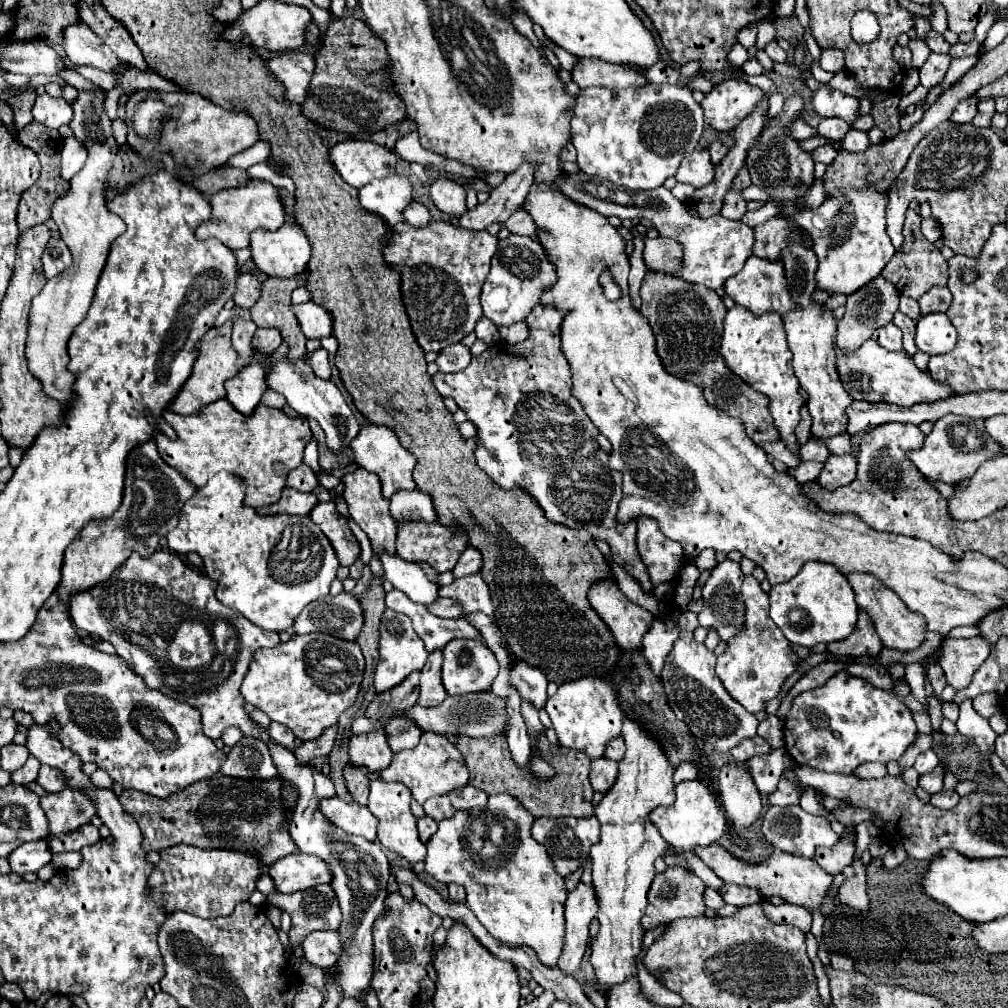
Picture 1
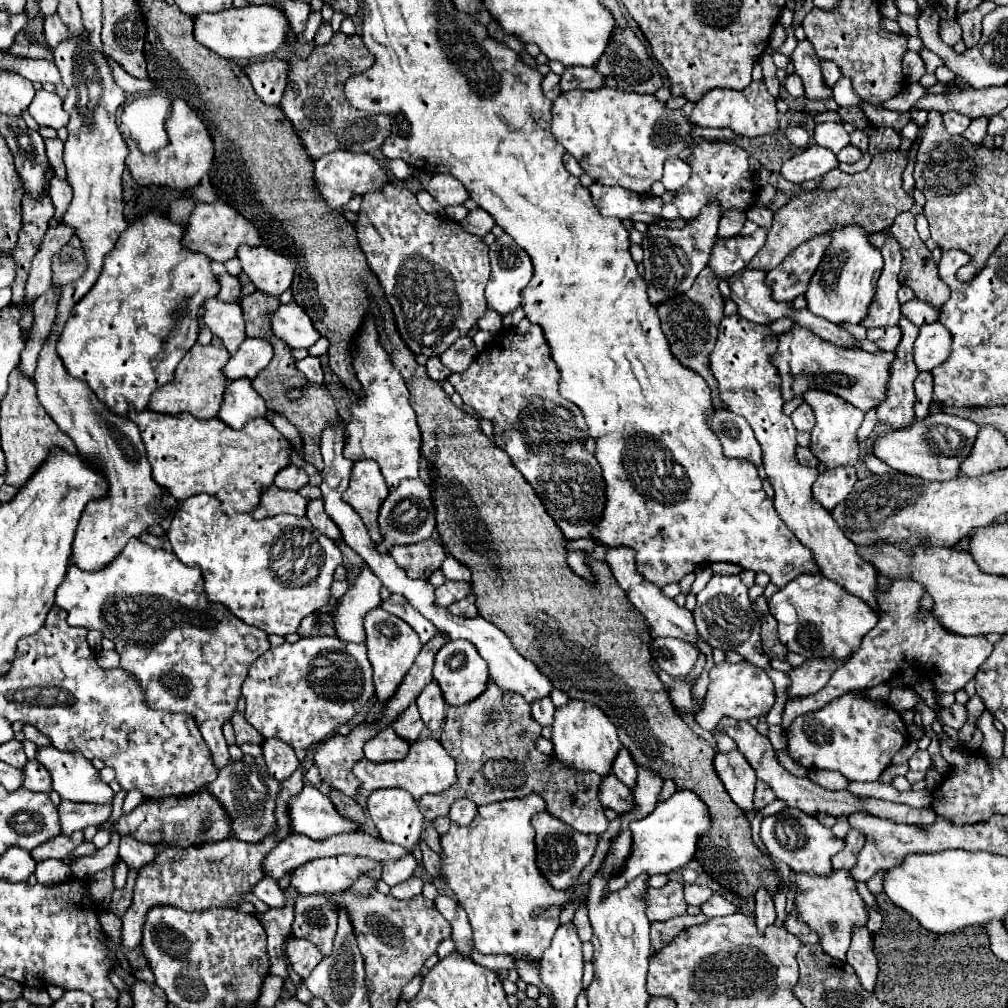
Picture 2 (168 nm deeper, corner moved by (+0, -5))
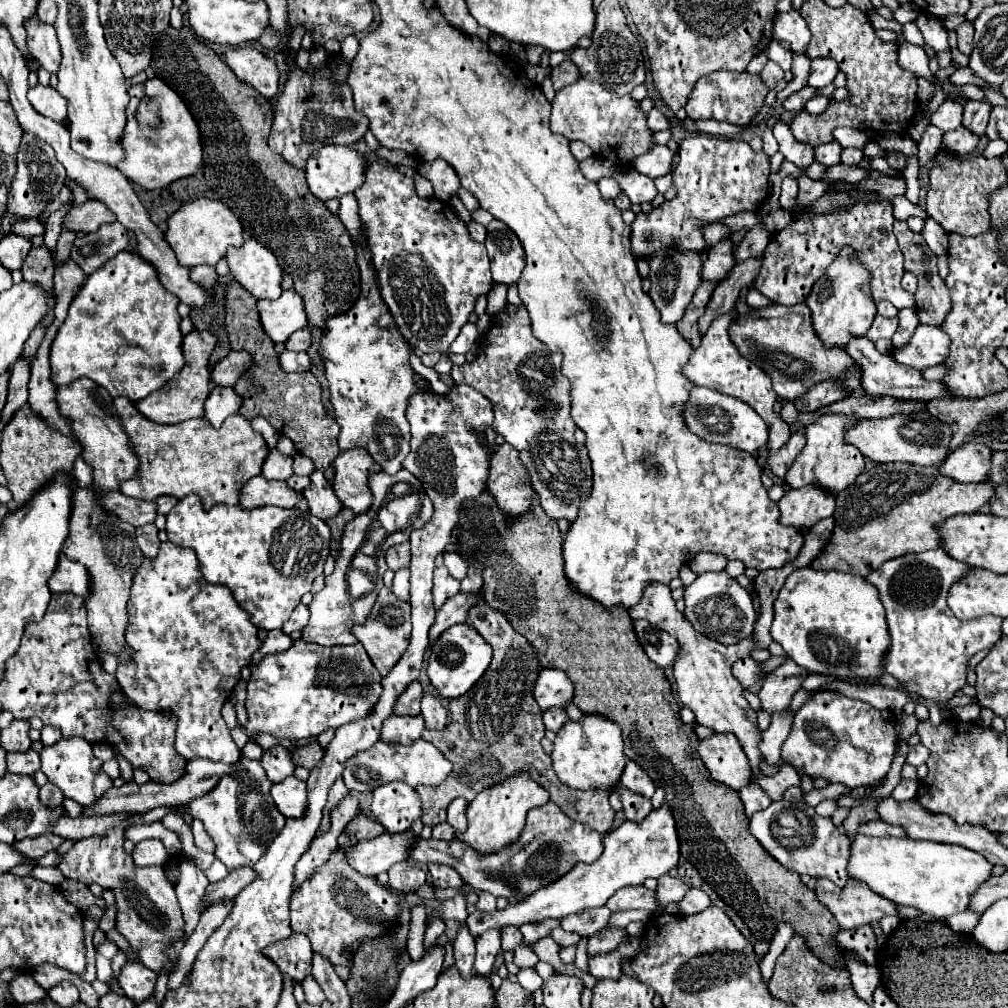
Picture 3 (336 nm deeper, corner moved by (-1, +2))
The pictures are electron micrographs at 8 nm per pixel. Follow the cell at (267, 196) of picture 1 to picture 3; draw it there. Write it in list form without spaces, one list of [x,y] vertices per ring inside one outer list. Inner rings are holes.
[[[193,199],[185,203],[177,213],[169,217],[169,227],[165,231],[165,239],[175,251],[177,259],[185,267],[195,265],[217,265],[219,259],[225,257],[227,247],[243,245],[243,225],[235,217],[235,213],[221,201],[213,199]]]

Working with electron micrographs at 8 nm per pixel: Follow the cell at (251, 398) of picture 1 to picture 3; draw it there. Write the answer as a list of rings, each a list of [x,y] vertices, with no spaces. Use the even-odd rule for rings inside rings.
[[[213,387],[209,399],[205,401],[205,417],[211,421],[213,427],[221,427],[223,421],[237,413],[241,407],[241,397],[233,393],[233,387]]]

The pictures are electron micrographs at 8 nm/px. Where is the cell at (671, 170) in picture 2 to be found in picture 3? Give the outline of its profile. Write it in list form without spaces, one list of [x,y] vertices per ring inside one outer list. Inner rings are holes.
[[[657,145],[657,149],[651,149],[649,153],[635,157],[633,167],[635,167],[635,171],[639,171],[651,179],[657,179],[657,177],[665,177],[673,171],[673,157],[675,157],[675,151],[671,151],[667,145]]]

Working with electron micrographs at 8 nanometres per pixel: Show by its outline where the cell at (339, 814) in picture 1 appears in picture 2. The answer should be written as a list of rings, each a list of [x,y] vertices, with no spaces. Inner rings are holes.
[[[308,782],[296,796],[288,800],[288,818],[290,834],[308,836],[312,840],[356,830],[356,824],[342,818],[330,798]]]

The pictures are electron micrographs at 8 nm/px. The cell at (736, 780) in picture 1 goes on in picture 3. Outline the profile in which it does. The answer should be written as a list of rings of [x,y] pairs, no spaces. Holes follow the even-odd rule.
[[[715,733],[713,737],[701,741],[699,755],[701,755],[705,767],[709,769],[711,777],[715,781],[723,781],[725,785],[729,785],[735,791],[739,791],[741,787],[745,787],[747,783],[751,783],[751,765],[749,765],[749,759],[743,753],[741,743],[737,741],[737,737],[733,733]]]

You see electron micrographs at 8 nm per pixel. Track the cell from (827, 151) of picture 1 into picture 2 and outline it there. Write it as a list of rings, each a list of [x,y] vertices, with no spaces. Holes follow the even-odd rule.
[[[810,146],[802,154],[796,154],[788,162],[784,162],[780,172],[788,182],[800,184],[806,180],[816,180],[834,168],[838,168],[838,160],[832,150],[822,146]]]

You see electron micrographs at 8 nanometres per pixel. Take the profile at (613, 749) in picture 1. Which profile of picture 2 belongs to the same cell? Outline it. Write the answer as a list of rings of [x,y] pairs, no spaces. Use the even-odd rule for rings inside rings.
[[[620,750],[620,756],[616,758],[614,764],[614,776],[624,782],[628,788],[636,788],[636,778],[638,778],[638,768],[634,760],[628,756],[628,750]]]

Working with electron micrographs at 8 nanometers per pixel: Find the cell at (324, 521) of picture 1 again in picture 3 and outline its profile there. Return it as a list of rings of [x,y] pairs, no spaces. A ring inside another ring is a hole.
[[[315,471],[311,475],[311,485],[303,491],[303,497],[307,499],[309,513],[315,517],[321,517],[321,521],[333,519],[341,511],[341,501],[337,501],[337,495],[333,493],[331,483],[323,477],[321,471]]]

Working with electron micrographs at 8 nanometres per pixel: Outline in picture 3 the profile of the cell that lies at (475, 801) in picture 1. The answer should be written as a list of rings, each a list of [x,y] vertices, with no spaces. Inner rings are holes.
[[[457,797],[457,799],[449,805],[449,809],[447,809],[447,823],[449,823],[455,831],[459,831],[459,833],[463,833],[463,831],[467,829],[465,809],[467,809],[467,801],[461,799],[461,797]]]

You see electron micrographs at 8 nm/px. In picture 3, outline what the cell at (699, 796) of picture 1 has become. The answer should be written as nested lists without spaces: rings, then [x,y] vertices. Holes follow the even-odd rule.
[[[663,803],[659,809],[653,809],[643,821],[625,821],[615,831],[607,833],[603,837],[603,853],[597,861],[575,865],[565,877],[557,879],[551,885],[541,887],[537,893],[529,895],[523,903],[509,905],[503,911],[495,913],[479,913],[473,911],[467,917],[467,927],[471,935],[481,935],[487,929],[501,929],[503,925],[519,927],[523,923],[537,923],[547,917],[563,919],[571,913],[581,913],[589,907],[603,907],[605,901],[621,887],[627,885],[641,885],[647,877],[661,877],[669,873],[679,863],[679,837],[673,813],[667,803]]]

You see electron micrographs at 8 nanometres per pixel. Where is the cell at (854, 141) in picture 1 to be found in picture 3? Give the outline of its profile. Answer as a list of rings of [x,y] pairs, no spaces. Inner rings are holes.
[[[843,149],[843,155],[841,155],[841,163],[843,165],[859,165],[859,161],[863,159],[863,151],[861,149]]]

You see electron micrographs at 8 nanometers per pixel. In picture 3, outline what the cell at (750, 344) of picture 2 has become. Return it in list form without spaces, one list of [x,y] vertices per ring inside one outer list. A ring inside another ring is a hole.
[[[729,313],[729,315],[717,317],[717,321],[713,321],[713,325],[707,329],[707,333],[701,339],[701,345],[693,351],[689,363],[683,367],[683,373],[689,381],[693,381],[699,387],[709,387],[709,389],[717,389],[719,393],[725,393],[729,397],[739,397],[741,401],[751,405],[759,413],[759,417],[765,417],[765,421],[769,425],[767,449],[775,453],[775,449],[781,449],[789,441],[791,431],[789,431],[789,425],[781,419],[781,415],[773,411],[777,393],[773,393],[769,375],[763,369],[757,369],[757,365],[753,365],[745,357],[741,357],[741,353],[737,353],[737,347],[733,345],[731,337],[729,337],[729,325],[733,325],[735,319],[737,317],[733,313]]]

